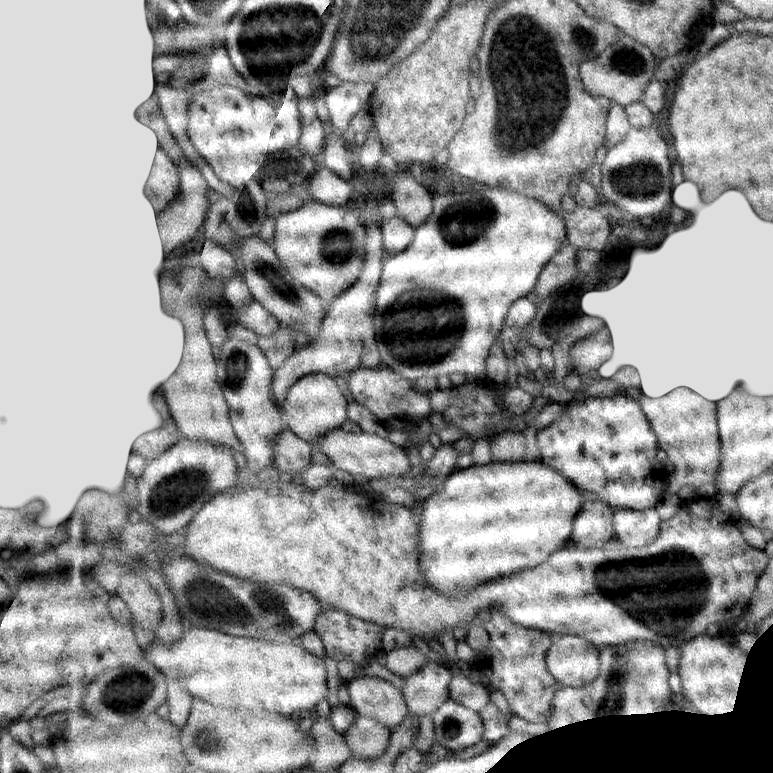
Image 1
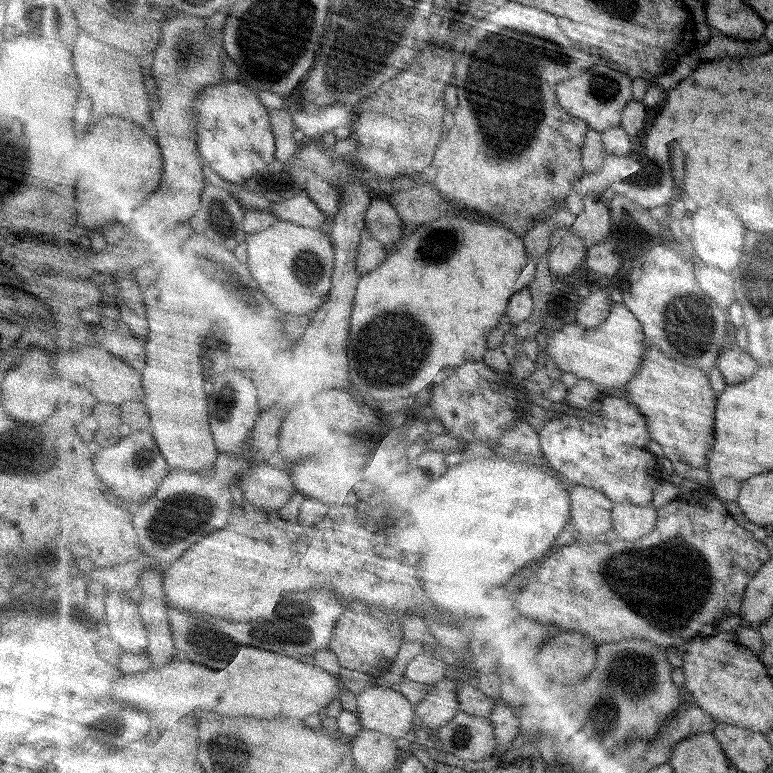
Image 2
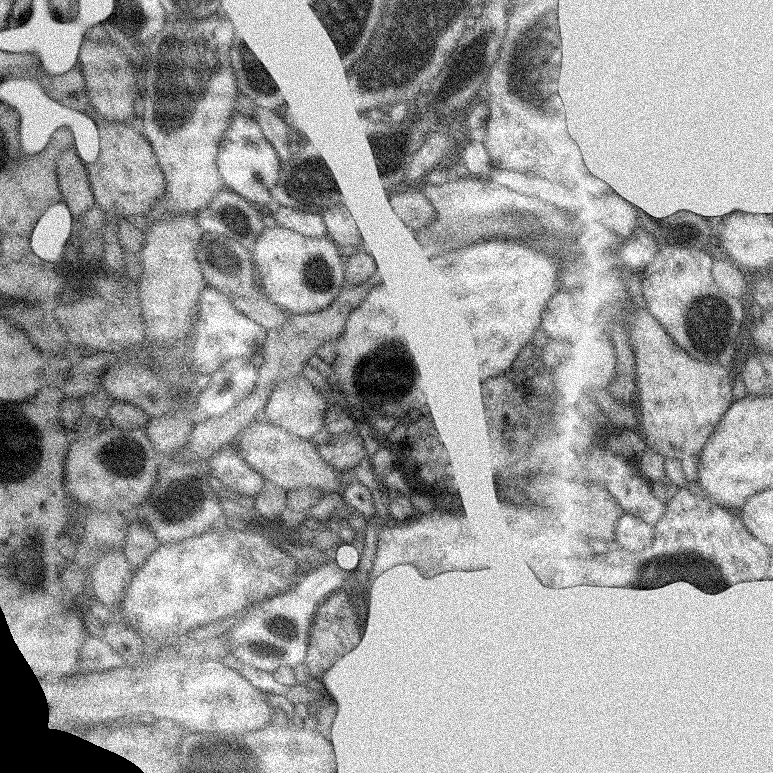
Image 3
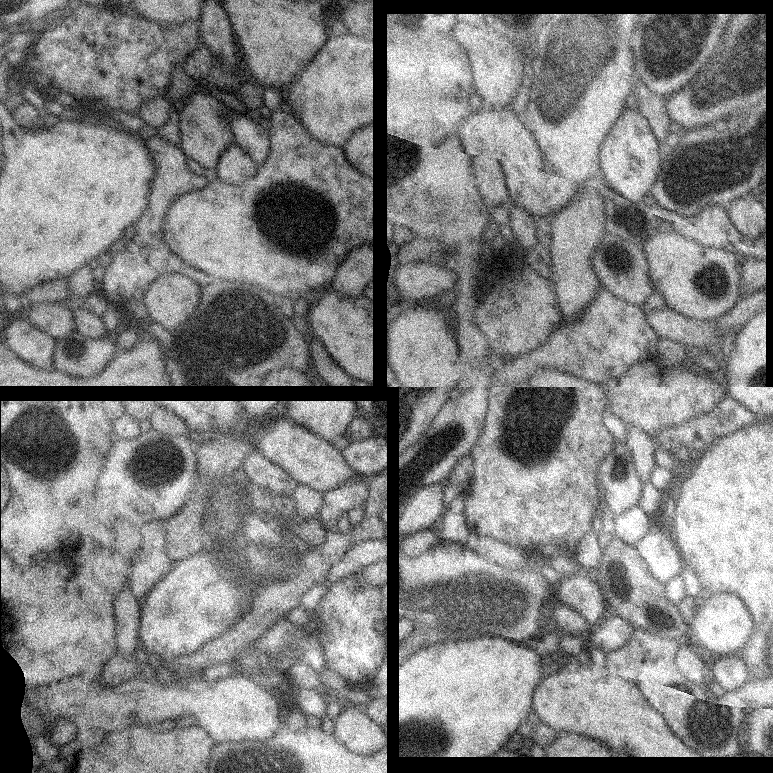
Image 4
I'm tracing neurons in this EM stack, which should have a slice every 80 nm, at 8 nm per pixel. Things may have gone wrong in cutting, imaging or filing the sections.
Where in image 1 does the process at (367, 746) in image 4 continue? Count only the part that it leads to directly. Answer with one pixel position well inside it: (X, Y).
(372, 698)

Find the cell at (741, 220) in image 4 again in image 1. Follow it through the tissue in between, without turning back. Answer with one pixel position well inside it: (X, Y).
(412, 201)

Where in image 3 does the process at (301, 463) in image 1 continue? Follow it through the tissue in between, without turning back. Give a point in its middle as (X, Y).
(232, 469)

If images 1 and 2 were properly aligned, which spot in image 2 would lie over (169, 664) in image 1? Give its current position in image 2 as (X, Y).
(157, 699)

